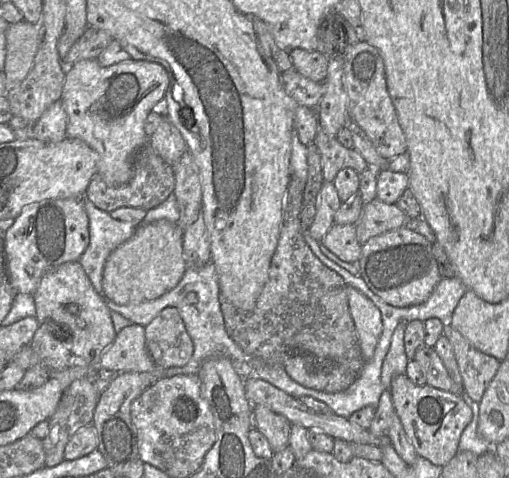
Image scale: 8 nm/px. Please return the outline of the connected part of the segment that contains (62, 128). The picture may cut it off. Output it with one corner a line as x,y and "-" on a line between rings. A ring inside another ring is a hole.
61,100
54,102
35,122
34,137
45,143
58,143
66,138
67,113

